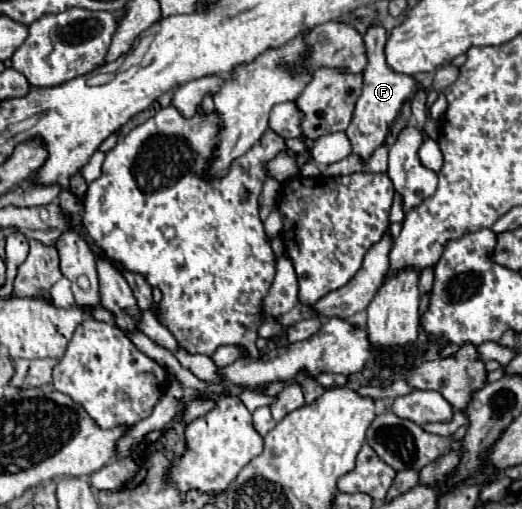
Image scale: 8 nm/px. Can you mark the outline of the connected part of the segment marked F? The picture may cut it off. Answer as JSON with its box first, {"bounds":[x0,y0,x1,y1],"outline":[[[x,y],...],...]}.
{"bounds":[347,27,417,159],"outline":[[[371,27],[365,35],[365,49],[367,49],[367,67],[363,71],[363,93],[357,99],[355,105],[355,115],[351,125],[347,127],[347,137],[351,141],[353,153],[361,155],[363,159],[371,157],[373,151],[385,143],[387,133],[389,133],[389,125],[395,121],[401,105],[405,103],[405,99],[411,97],[413,91],[417,91],[417,83],[413,77],[403,75],[403,73],[395,73],[385,59],[385,41],[387,41],[387,31],[383,27]]]}

